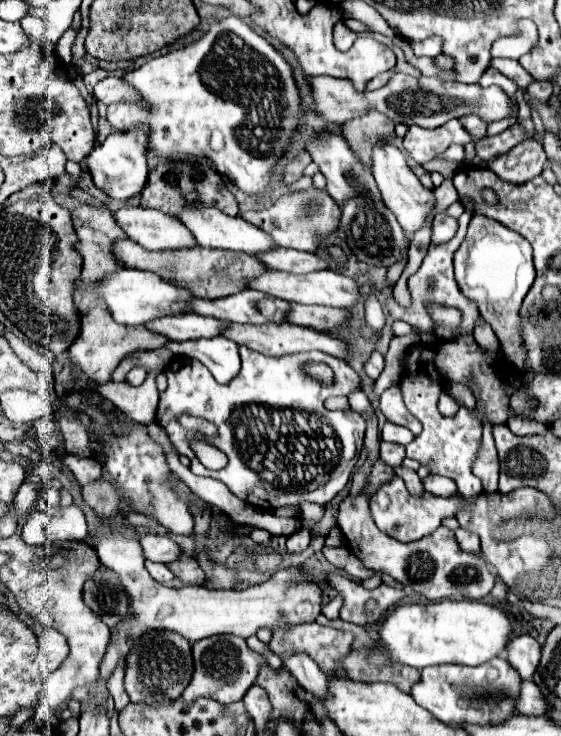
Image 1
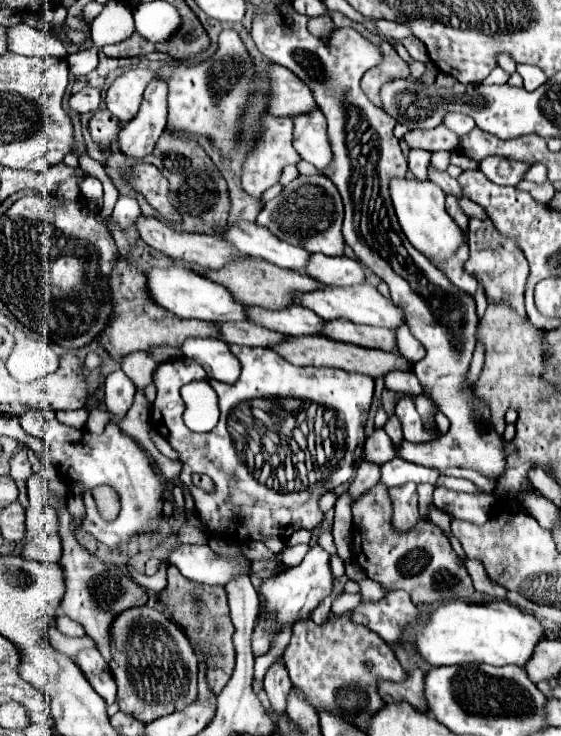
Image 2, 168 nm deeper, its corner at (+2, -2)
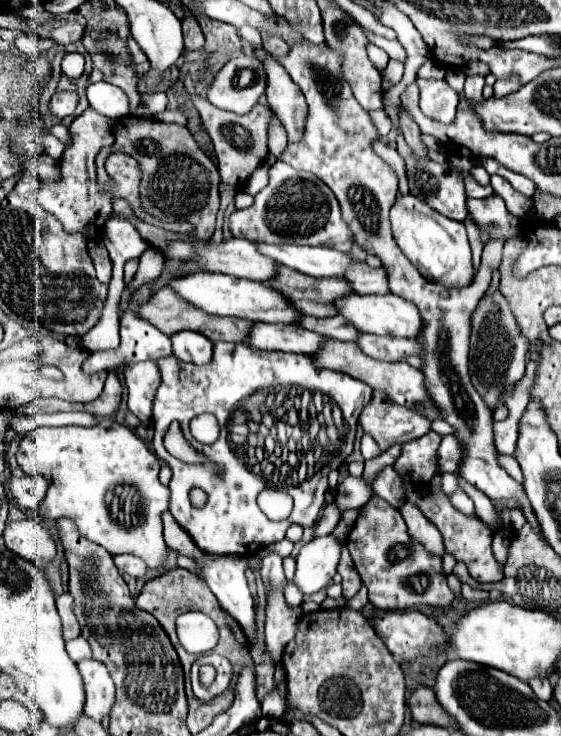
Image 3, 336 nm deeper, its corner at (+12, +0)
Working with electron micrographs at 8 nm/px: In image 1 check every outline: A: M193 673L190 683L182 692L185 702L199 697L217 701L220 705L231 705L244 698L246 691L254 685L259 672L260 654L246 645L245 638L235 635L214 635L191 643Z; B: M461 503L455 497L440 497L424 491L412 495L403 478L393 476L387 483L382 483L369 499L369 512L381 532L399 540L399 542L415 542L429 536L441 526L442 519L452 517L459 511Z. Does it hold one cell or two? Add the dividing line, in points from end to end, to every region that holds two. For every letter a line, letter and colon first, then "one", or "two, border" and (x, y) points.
A: one
B: one

